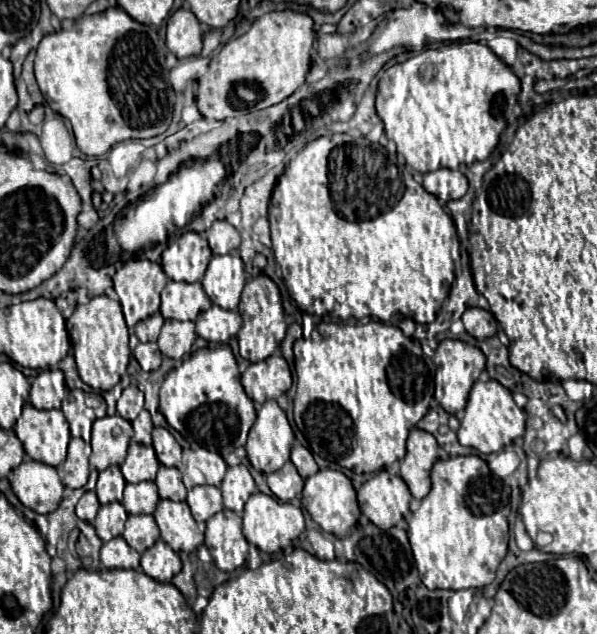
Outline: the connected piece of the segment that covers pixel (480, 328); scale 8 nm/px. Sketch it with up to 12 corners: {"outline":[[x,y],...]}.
{"outline":[[480,307],[462,315],[466,331],[480,341],[496,335],[498,321]]}

